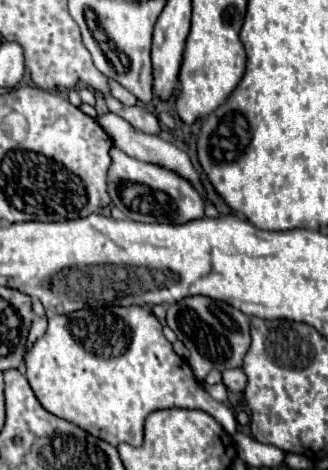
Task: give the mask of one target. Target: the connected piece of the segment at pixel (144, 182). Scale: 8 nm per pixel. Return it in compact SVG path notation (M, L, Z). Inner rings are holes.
M111 146L109 156L111 156L111 166L107 172L107 194L113 206L117 206L129 220L183 224L205 216L203 198L187 178L159 164L135 160L117 146Z

